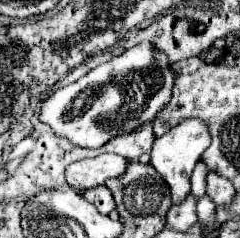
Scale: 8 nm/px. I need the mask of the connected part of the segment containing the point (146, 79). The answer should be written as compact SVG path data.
M140 42L132 48L128 48L126 52L122 52L120 56L114 56L112 60L92 68L80 80L64 86L64 88L58 88L54 94L50 94L44 100L38 118L46 126L50 126L54 130L54 136L58 136L58 138L66 138L68 142L72 142L80 148L100 148L108 140L112 140L124 132L134 132L136 128L140 128L140 124L152 124L156 120L156 112L160 112L160 108L164 108L164 104L168 104L168 100L172 96L174 80L176 80L176 76L172 76L168 56L164 56L150 42Z

